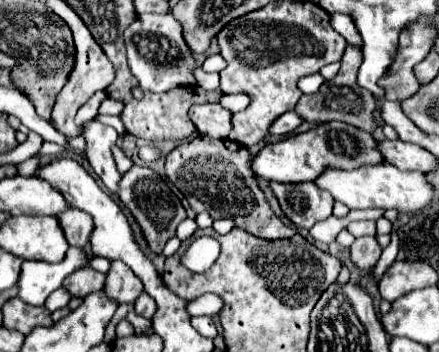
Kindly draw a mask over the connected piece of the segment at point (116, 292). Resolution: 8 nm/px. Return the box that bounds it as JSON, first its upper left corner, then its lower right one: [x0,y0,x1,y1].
[105,261,143,303]

